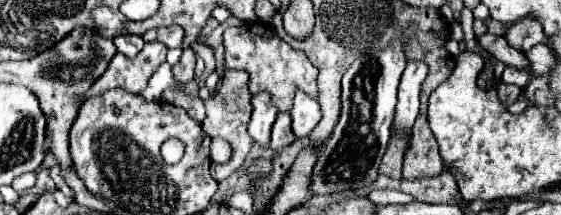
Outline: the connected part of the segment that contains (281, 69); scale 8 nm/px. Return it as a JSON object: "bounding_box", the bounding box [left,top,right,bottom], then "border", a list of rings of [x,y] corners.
{"bounding_box":[223,21,319,111],"border":[[[253,21],[241,23],[237,27],[227,27],[223,33],[223,45],[225,45],[225,67],[249,73],[251,95],[267,91],[271,95],[271,103],[279,111],[291,111],[293,97],[297,91],[303,91],[313,99],[319,97],[317,69],[303,51],[293,49],[279,35],[275,35],[275,29],[271,25],[263,21]]]}

